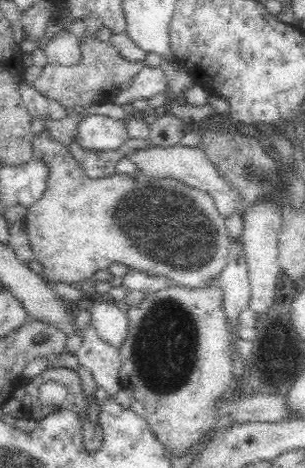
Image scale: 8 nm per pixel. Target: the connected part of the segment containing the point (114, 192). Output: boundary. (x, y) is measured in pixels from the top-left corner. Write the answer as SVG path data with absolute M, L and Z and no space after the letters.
M43 132L35 138L32 144L34 158L42 158L49 163L51 167L51 176L49 176L49 184L45 189L45 194L41 196L41 200L37 200L35 204L29 207L27 212L27 233L29 233L29 241L31 247L35 251L35 257L39 264L44 266L43 277L53 282L75 283L80 281L95 280L92 275L97 270L106 270L111 263L117 262L125 264L133 270L145 273L150 277L165 277L169 279L174 286L183 287L186 289L199 290L204 289L212 284L213 281L225 270L227 263L229 263L229 256L231 254L231 238L227 226L225 226L225 219L219 215L217 203L215 199L205 191L199 191L187 186L181 179L175 177L165 176L162 178L149 177L145 171L139 169L137 176L129 176L129 174L116 174L107 176L106 178L99 178L99 180L91 180L87 178L80 168L81 164L75 160L75 157L67 150L67 147L49 137L47 133Z

